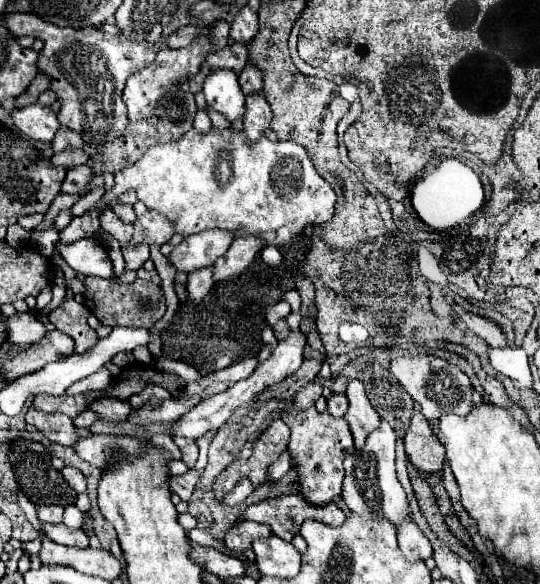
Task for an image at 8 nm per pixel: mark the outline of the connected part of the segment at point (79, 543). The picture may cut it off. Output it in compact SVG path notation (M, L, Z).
M42 523L44 535L48 535L54 543L68 545L68 547L88 547L88 535L82 529L70 529L64 523L52 525L52 523Z

